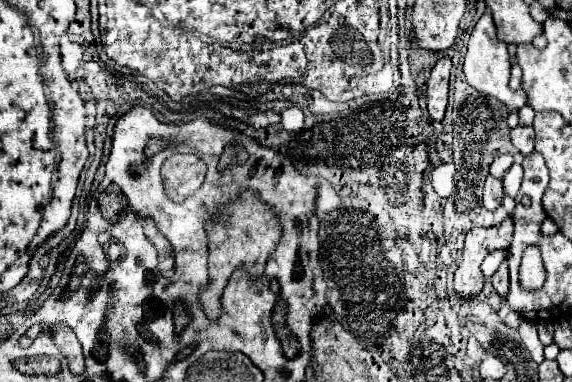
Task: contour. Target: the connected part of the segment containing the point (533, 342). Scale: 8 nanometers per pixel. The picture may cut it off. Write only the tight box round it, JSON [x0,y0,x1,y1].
[518,320,544,364]

